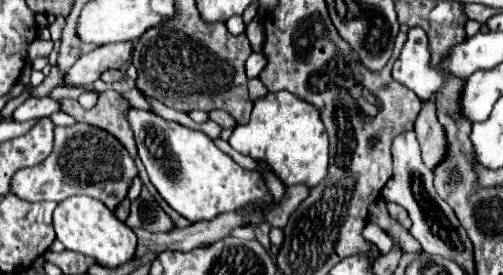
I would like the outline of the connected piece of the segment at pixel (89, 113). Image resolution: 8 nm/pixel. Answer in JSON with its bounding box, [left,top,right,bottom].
[60,92,138,160]

